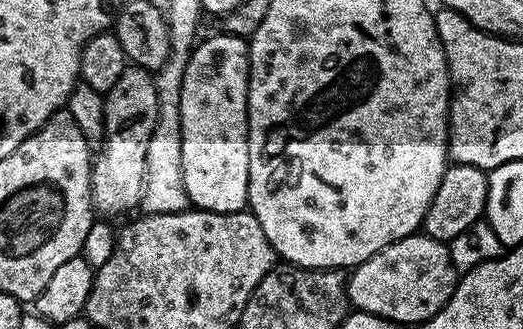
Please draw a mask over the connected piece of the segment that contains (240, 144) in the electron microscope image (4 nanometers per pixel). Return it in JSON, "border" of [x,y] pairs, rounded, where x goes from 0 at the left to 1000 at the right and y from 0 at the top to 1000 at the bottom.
{"border":[[[426,97],[413,100],[411,116],[396,128],[380,125],[352,219],[352,267],[344,280],[344,389],[348,392],[348,435],[344,438],[344,486],[352,498],[352,571],[363,599],[363,626],[398,644],[459,644],[474,626],[474,413],[470,398],[470,295],[478,277],[478,146],[468,116],[455,116]]]}

